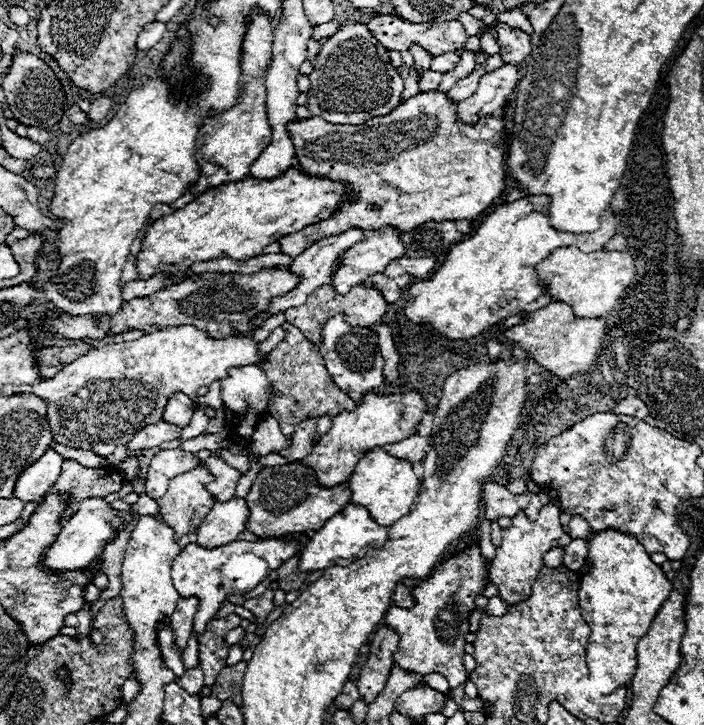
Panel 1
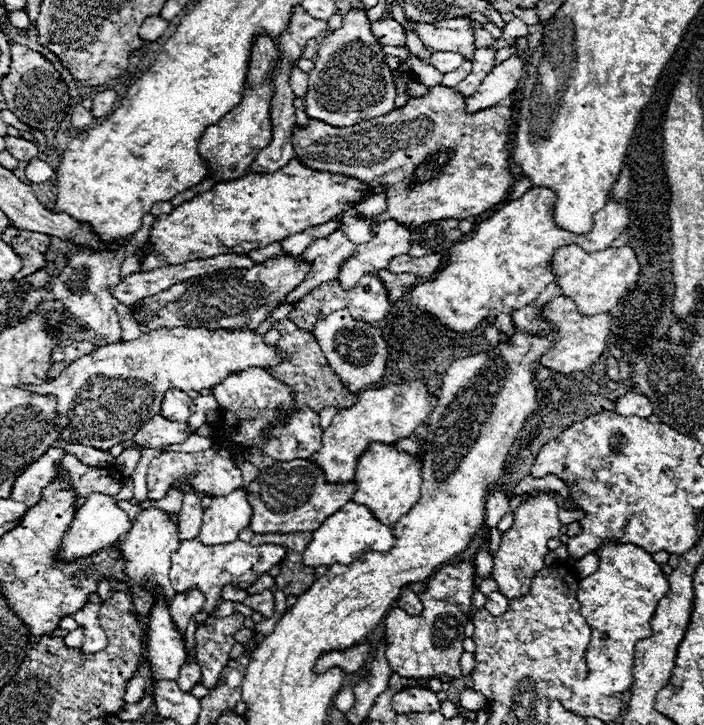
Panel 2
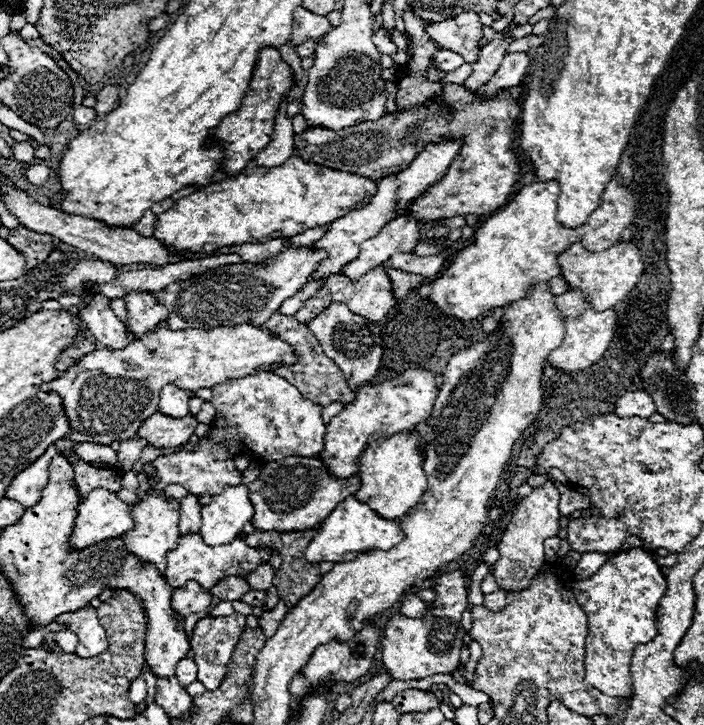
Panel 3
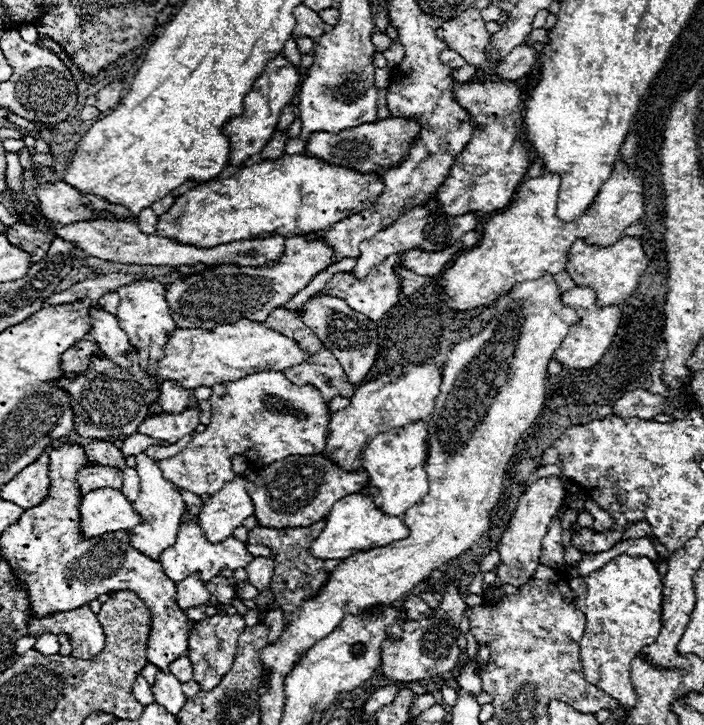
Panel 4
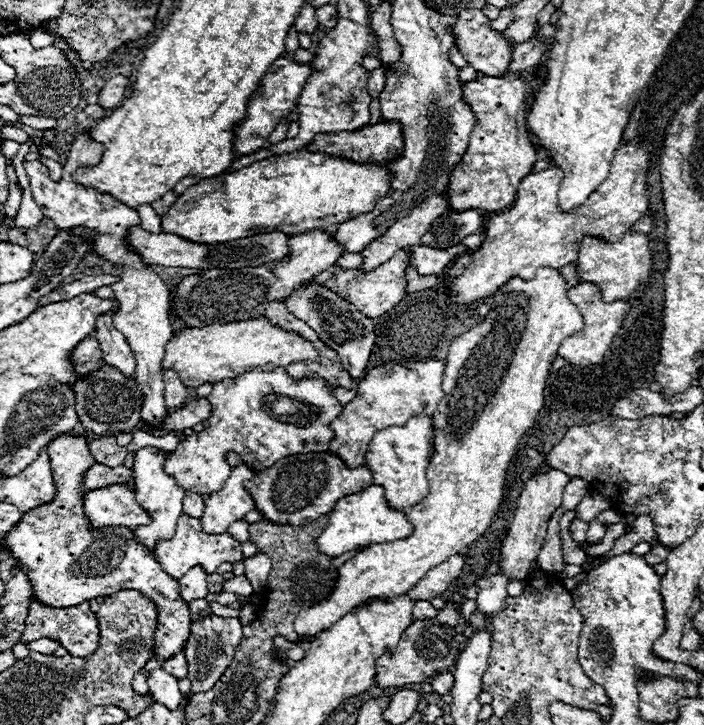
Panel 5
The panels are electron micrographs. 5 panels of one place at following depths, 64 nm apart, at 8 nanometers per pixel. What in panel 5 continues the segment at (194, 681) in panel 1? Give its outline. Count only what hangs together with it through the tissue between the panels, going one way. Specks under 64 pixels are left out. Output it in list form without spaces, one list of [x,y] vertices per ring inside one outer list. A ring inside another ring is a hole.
[[[178,652],[176,656],[172,656],[172,660],[164,660],[164,662],[162,662],[162,668],[164,668],[168,674],[176,676],[178,680],[180,680],[180,678],[186,678],[186,674],[188,674],[188,664],[186,664],[186,658],[184,658],[182,652]]]

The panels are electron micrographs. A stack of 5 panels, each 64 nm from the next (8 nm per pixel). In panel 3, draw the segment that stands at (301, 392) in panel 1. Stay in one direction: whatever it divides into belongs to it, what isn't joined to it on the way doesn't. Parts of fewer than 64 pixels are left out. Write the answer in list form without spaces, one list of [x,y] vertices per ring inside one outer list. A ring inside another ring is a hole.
[[[274,312],[264,326],[268,330],[276,332],[286,342],[290,342],[292,348],[294,348],[294,352],[296,352],[296,356],[298,356],[298,362],[294,366],[280,366],[278,370],[274,370],[278,376],[286,378],[290,384],[296,384],[296,388],[304,396],[312,398],[314,402],[318,402],[322,406],[328,406],[330,402],[336,402],[336,400],[344,402],[344,404],[350,404],[356,398],[356,392],[352,388],[348,388],[348,382],[346,382],[344,374],[340,372],[340,368],[334,364],[332,358],[328,358],[324,354],[320,342],[316,340],[316,336],[312,334],[312,330],[306,324],[300,324],[294,316],[286,316],[286,314]]]

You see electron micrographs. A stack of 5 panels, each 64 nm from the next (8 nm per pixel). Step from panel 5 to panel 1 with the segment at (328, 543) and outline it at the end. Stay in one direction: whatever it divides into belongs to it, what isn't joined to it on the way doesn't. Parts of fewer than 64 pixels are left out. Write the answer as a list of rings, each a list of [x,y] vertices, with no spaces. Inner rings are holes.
[[[346,504],[346,508],[334,514],[318,532],[314,534],[310,532],[310,542],[306,544],[306,548],[302,548],[298,568],[302,572],[312,572],[312,570],[326,570],[334,564],[348,566],[354,560],[362,558],[364,552],[368,552],[368,548],[382,548],[386,540],[388,540],[388,528],[380,526],[364,506]]]

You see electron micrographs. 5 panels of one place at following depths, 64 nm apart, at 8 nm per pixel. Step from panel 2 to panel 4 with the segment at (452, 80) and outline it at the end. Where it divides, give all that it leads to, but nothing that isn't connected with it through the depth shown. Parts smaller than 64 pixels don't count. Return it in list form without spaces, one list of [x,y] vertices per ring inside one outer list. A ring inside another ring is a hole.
[[[466,64],[466,66],[458,68],[458,70],[454,70],[452,76],[454,76],[456,82],[470,82],[474,78],[474,74],[476,74],[476,68],[470,66],[470,64]]]

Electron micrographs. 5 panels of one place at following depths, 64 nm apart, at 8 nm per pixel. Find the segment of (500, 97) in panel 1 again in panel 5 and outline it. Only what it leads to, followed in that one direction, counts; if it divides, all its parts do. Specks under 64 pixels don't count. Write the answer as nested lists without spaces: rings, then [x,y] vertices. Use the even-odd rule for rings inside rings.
[[[532,36],[530,40],[522,42],[522,44],[516,44],[514,48],[514,54],[512,54],[512,64],[510,64],[510,70],[512,74],[518,74],[522,70],[528,70],[530,66],[536,66],[544,54],[544,46],[540,46],[542,42],[538,42],[536,36]]]

